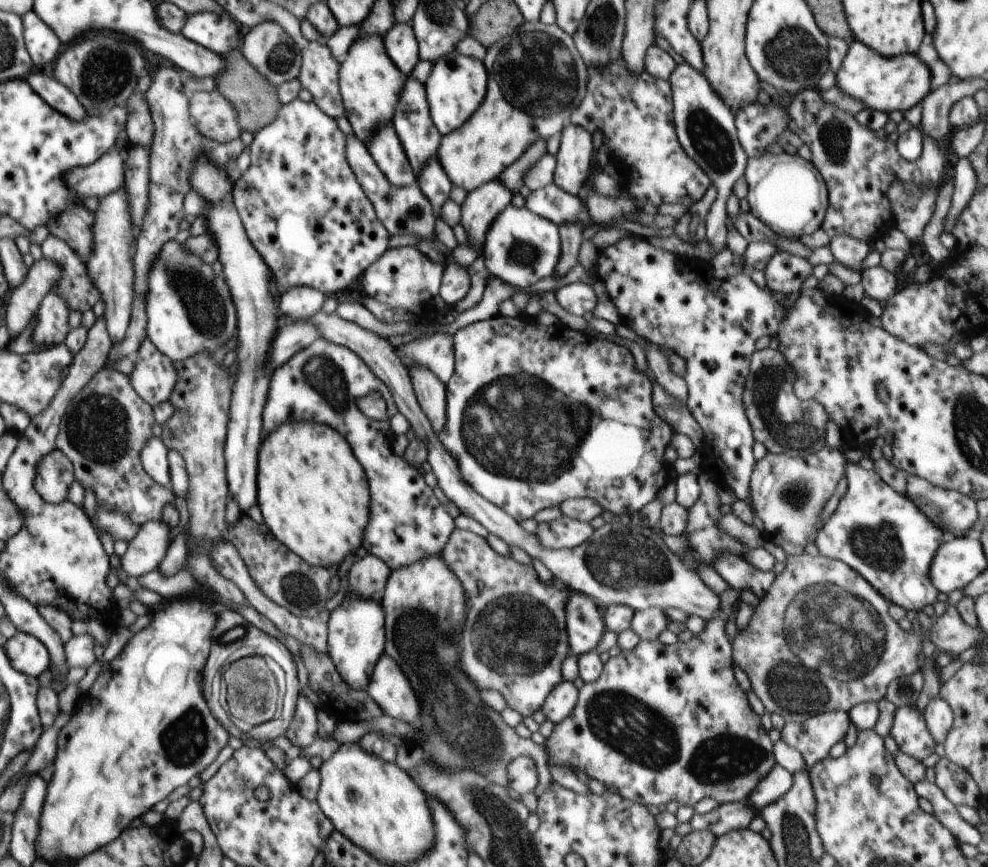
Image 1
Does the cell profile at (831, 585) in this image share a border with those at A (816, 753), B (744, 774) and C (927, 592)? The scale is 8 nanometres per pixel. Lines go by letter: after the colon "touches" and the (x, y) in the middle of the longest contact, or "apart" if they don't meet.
A: touches (817, 714)
B: touches (732, 652)
C: touches (860, 574)

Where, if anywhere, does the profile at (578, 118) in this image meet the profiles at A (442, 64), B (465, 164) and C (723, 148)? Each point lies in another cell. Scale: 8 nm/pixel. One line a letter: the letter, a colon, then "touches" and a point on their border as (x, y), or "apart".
A: apart
B: touches (577, 105)
C: touches (679, 140)

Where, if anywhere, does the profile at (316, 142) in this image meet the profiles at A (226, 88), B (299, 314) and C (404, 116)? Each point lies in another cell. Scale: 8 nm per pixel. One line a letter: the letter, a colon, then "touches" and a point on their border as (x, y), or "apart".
A: touches (270, 122)
B: touches (305, 286)
C: apart

